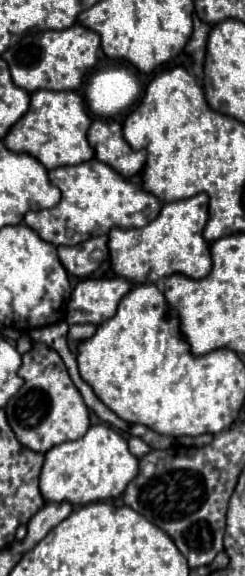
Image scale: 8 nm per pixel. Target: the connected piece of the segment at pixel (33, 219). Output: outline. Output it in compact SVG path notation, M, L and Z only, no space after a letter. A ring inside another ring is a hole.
M92 158L76 166L60 166L48 172L50 182L60 188L62 200L48 210L28 212L24 222L44 242L54 246L74 246L92 236L108 234L112 228L142 228L160 212L160 202L138 184L124 180L108 164Z

